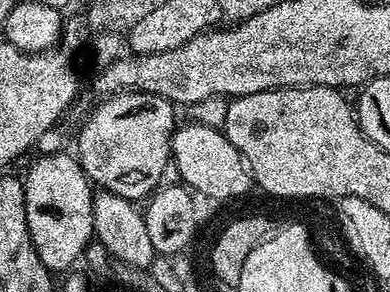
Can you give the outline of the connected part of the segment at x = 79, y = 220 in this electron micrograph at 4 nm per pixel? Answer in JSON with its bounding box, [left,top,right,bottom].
[23,151,94,274]

